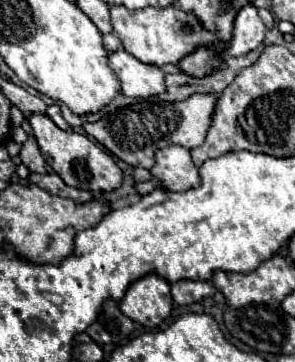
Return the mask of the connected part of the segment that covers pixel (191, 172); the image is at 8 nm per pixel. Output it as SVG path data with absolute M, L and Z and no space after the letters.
M166 146L156 150L154 160L156 164L150 174L164 190L184 192L200 184L198 168L192 164L190 150L184 150L182 146Z

